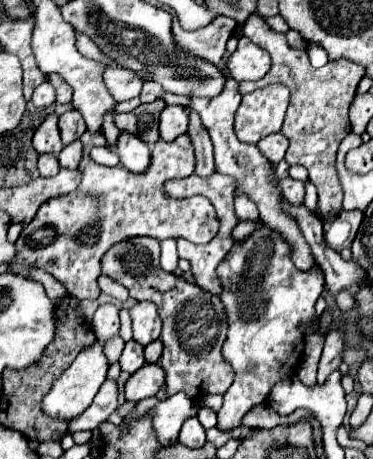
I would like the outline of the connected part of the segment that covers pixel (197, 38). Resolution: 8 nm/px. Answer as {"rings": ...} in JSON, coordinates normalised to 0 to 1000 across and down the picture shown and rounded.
{"rings":[[[464,37],[464,76],[475,76],[475,89],[491,102],[507,102],[517,120],[539,120],[544,129],[560,129],[566,137],[592,137],[603,115],[603,94],[625,76],[635,50],[614,37],[576,37],[566,54],[528,63],[528,68],[496,68],[480,54],[480,41]]]}

